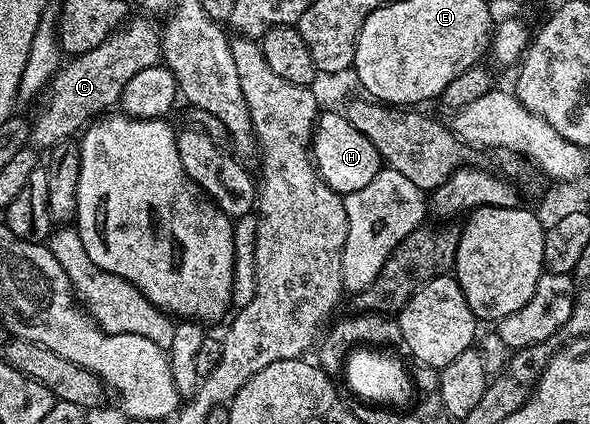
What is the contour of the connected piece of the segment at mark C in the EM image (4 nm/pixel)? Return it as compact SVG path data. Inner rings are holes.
M129 19L98 46L71 57L56 71L47 93L48 105L30 124L30 140L37 149L51 150L58 144L71 141L85 125L119 105L122 90L126 90L126 82L130 82L134 74L161 63L161 29L152 21L155 19L144 19L148 20Z

